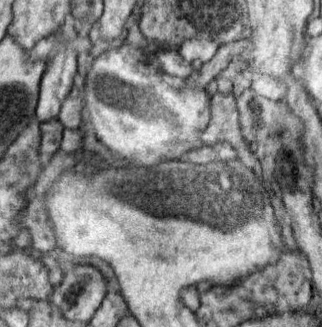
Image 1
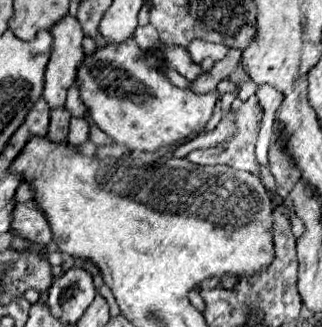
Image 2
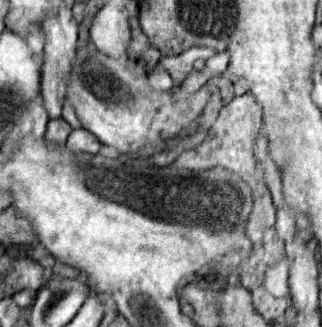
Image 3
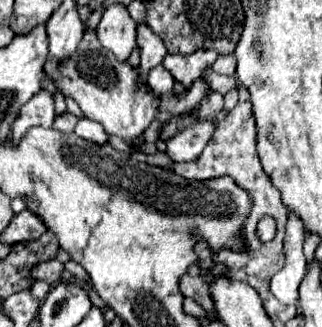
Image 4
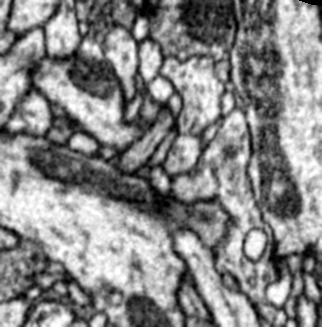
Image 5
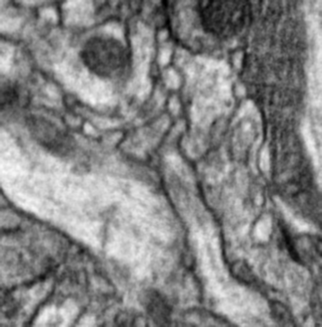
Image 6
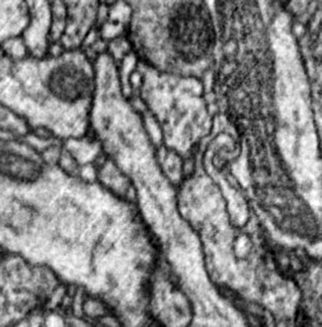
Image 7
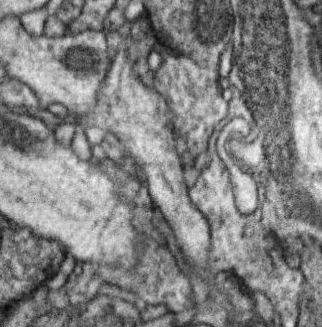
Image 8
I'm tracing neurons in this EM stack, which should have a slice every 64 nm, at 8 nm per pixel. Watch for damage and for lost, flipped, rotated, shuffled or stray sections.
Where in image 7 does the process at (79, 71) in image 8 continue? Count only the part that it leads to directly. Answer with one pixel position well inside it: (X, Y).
(56, 93)

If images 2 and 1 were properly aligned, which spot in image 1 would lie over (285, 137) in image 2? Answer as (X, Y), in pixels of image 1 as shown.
(285, 130)

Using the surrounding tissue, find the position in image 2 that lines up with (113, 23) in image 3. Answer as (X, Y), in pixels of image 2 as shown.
(123, 19)

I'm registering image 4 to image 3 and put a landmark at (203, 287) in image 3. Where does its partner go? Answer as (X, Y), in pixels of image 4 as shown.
(207, 279)

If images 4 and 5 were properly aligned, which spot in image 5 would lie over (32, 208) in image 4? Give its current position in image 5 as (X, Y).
(10, 218)

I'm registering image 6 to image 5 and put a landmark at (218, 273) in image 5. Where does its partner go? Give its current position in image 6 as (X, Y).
(227, 263)

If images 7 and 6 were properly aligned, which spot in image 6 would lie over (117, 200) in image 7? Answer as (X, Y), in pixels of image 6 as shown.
(136, 173)

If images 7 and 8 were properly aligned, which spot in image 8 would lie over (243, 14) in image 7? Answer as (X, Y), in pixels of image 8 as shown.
(263, 1)

